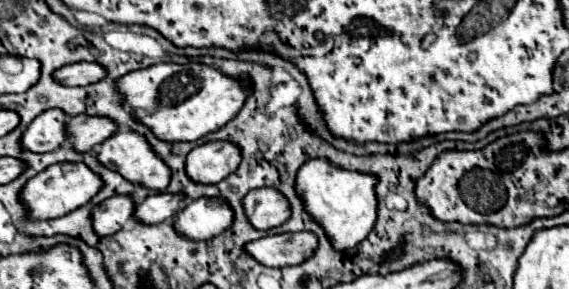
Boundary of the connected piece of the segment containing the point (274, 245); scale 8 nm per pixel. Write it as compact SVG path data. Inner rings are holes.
M284 233L284 235L270 235L244 245L244 253L256 257L266 267L288 267L298 265L306 257L310 257L316 249L316 235L314 233Z

